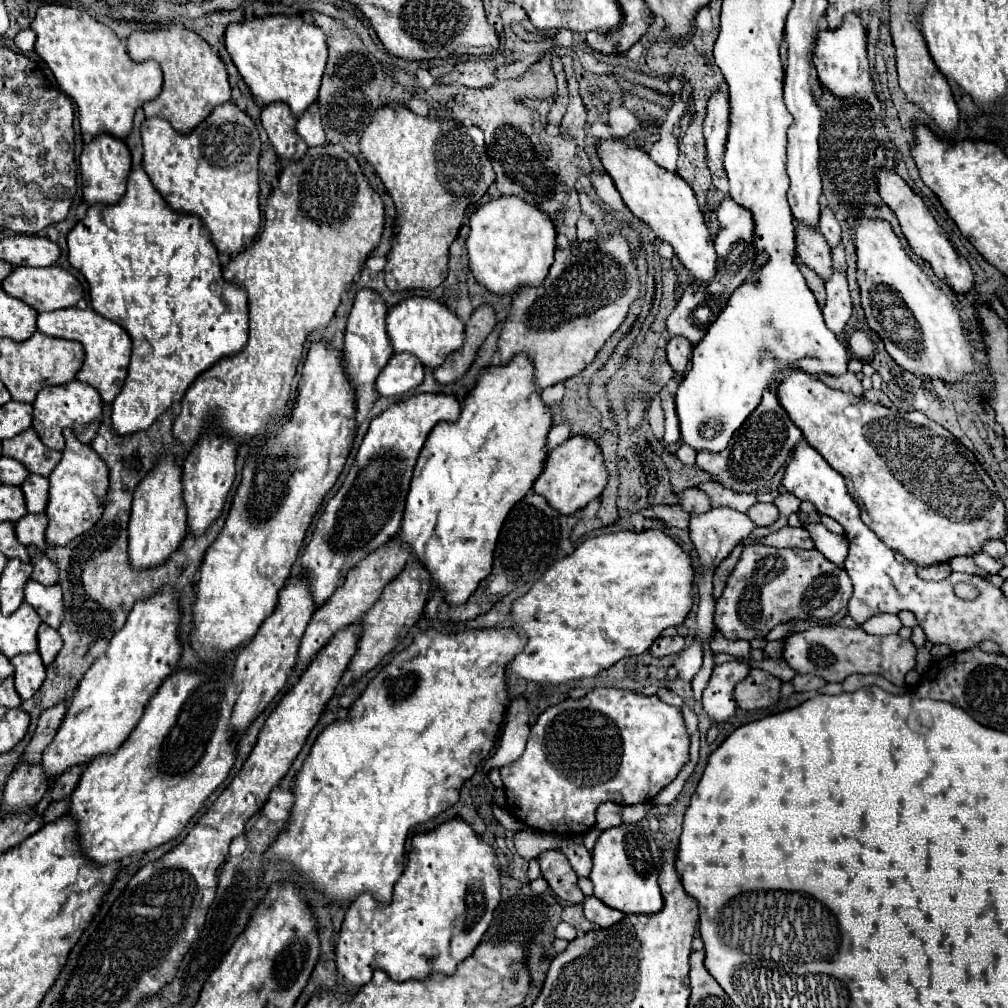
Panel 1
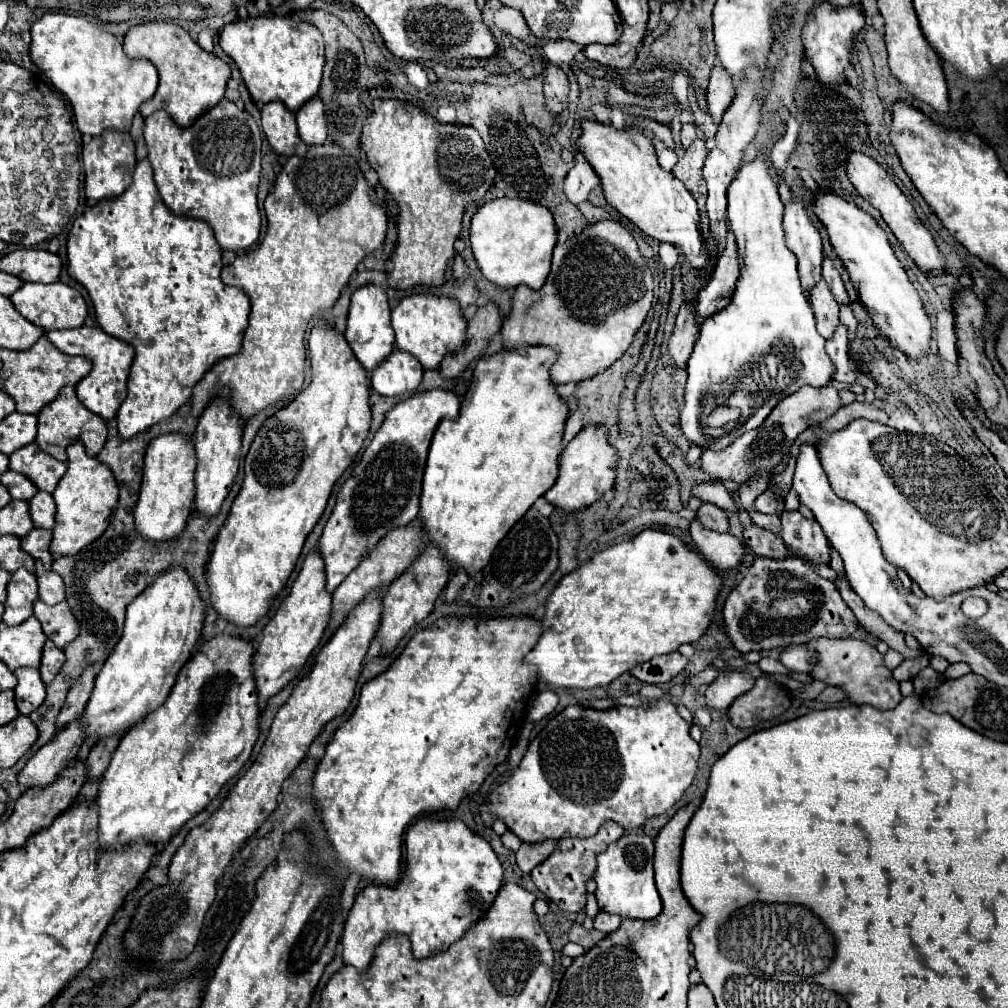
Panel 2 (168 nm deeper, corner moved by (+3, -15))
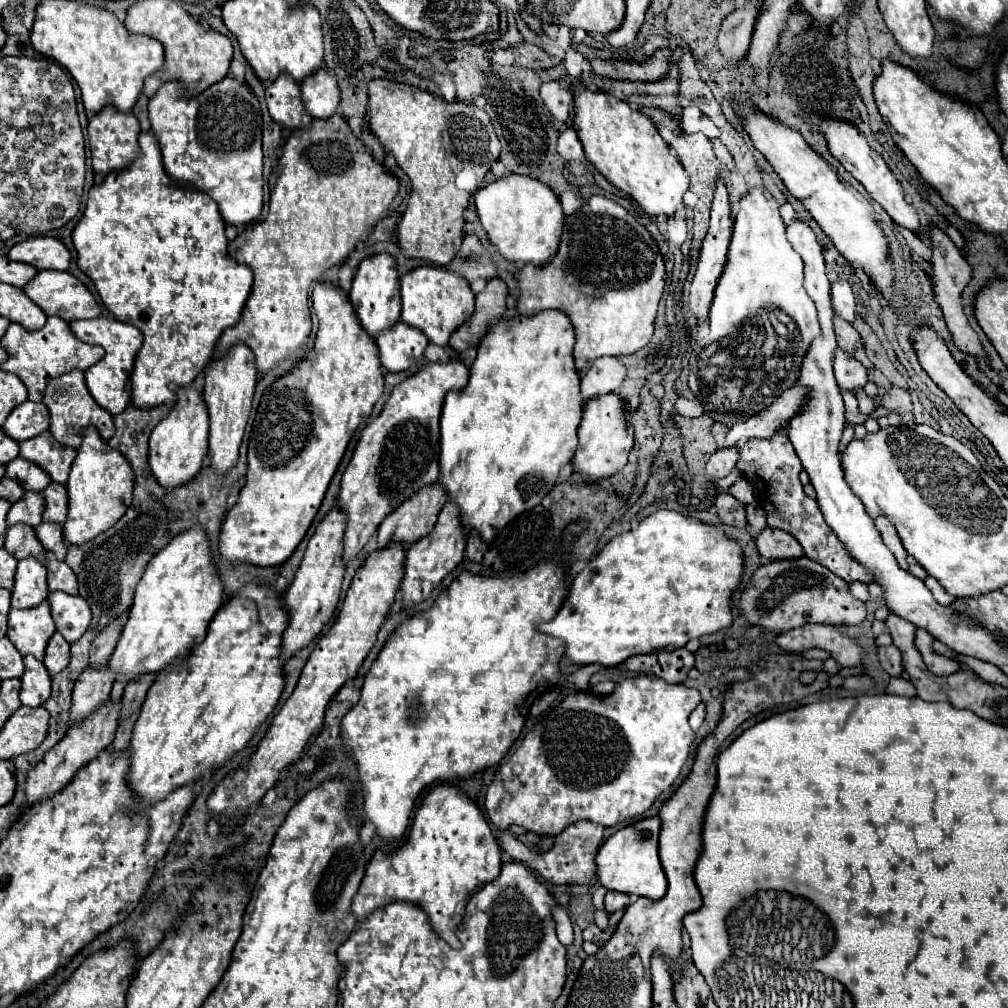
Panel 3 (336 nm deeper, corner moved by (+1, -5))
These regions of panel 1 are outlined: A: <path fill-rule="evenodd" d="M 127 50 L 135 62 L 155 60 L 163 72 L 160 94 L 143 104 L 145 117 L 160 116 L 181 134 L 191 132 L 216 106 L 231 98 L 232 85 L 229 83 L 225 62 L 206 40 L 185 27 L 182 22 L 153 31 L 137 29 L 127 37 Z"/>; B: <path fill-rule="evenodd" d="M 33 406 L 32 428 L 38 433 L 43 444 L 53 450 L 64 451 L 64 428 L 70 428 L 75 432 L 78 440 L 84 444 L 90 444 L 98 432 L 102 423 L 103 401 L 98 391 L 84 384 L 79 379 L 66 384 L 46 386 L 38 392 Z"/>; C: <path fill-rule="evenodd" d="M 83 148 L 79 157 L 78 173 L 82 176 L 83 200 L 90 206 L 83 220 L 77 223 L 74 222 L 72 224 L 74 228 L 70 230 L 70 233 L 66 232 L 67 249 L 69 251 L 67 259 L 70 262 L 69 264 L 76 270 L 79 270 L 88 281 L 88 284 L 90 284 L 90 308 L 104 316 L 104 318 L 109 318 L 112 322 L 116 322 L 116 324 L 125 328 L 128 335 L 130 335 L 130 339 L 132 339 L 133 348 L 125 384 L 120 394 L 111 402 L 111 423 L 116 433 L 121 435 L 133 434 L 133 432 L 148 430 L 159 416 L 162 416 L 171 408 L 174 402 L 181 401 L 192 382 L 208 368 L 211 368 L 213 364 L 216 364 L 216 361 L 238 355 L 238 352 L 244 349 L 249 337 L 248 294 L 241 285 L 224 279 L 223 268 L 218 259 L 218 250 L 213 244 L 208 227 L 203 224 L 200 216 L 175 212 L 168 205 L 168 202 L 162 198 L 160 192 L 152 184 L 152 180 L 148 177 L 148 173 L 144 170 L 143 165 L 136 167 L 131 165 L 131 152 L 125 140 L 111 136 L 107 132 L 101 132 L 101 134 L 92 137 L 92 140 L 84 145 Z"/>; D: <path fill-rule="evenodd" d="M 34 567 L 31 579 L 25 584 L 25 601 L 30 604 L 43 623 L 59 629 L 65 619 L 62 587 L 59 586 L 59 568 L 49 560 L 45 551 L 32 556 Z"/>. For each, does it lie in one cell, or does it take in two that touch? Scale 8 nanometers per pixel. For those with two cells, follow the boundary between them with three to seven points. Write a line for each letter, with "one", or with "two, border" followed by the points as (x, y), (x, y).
A: one
B: one
C: two, border (132, 166), (128, 172), (125, 191), (116, 202), (99, 202), (90, 205)
D: two, border (30, 579), (45, 585), (58, 584)

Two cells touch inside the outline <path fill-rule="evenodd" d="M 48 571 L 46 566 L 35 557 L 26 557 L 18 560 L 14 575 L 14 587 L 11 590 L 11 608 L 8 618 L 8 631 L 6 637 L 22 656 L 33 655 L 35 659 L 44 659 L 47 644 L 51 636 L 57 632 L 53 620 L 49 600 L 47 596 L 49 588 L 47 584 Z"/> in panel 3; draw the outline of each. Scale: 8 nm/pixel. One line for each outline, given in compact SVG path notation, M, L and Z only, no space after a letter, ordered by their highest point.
M26 557L18 560L16 573L14 575L14 587L11 590L10 604L14 609L31 609L37 607L43 601L47 600L49 588L47 584L48 571L46 566L39 562L35 557Z
M49 600L31 609L10 609L6 637L22 656L31 654L42 661L47 644L55 632L57 629Z

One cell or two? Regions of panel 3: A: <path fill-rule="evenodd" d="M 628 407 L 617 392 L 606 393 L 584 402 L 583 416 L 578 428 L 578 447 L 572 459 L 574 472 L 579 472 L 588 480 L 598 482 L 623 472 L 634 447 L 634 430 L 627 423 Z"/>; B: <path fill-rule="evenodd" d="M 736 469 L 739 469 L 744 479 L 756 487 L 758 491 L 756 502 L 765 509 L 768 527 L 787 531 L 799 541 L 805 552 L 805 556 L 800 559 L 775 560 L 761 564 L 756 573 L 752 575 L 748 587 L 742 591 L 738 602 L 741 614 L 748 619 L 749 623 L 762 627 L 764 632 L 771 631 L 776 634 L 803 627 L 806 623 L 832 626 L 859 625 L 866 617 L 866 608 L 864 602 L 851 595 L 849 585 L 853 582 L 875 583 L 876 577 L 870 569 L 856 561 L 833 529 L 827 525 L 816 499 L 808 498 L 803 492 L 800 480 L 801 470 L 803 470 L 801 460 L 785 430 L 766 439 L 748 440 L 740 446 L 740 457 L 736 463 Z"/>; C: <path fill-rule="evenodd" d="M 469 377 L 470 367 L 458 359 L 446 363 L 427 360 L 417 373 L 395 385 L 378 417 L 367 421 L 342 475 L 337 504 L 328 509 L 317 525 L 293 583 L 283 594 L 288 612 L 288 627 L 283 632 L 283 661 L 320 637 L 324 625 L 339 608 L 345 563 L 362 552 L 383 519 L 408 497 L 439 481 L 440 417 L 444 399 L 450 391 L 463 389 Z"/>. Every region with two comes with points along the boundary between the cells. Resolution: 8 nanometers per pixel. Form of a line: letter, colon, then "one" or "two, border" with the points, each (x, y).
A: one
B: two, border (805, 556), (826, 566), (849, 583)
C: two, border (338, 503), (347, 518), (346, 527), (343, 530), (343, 552), (340, 555), (345, 562)

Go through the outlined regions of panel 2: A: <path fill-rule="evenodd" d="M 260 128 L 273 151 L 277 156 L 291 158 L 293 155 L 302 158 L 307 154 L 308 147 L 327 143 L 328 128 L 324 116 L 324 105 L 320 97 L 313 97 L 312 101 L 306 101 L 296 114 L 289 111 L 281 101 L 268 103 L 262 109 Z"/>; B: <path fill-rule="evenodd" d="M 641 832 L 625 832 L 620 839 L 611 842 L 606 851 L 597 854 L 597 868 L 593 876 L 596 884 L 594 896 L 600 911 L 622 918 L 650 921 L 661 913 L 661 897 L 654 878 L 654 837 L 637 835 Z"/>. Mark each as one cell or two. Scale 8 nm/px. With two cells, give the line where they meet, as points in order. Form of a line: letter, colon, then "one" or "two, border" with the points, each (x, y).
A: two, border (296, 114), (295, 121), (298, 136), (307, 147)
B: one

